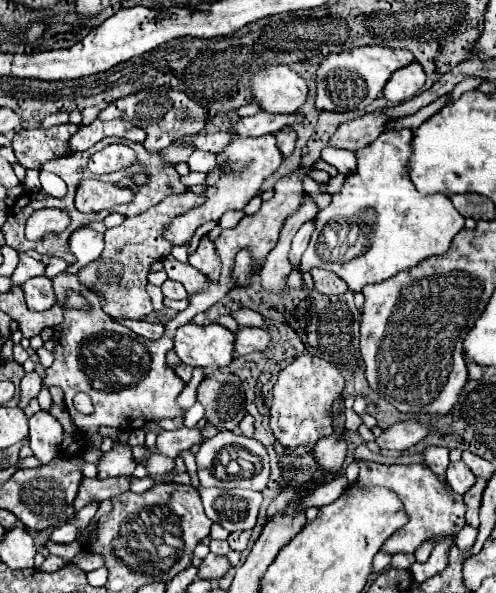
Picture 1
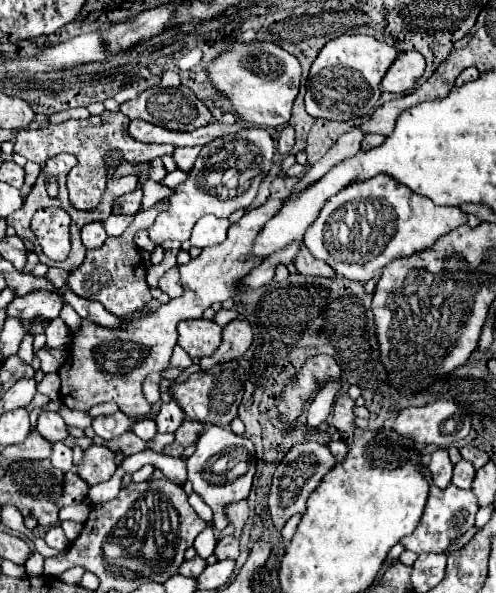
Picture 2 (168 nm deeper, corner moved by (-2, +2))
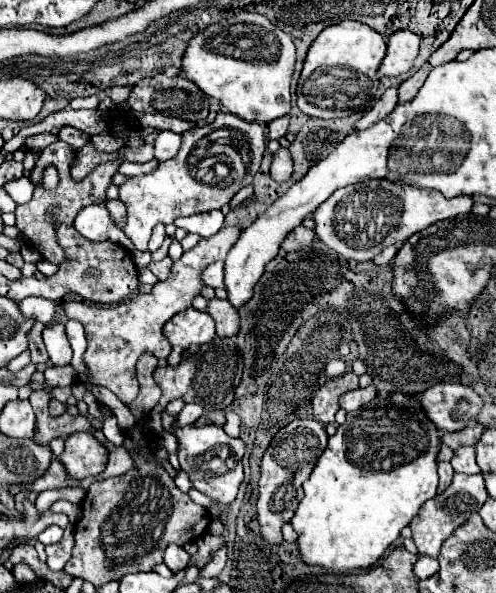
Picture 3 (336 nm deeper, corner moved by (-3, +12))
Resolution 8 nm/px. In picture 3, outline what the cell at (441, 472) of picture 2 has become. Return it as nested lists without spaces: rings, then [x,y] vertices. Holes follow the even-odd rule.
[[[437,462],[439,468],[439,492],[443,492],[453,480],[453,468],[449,462]]]

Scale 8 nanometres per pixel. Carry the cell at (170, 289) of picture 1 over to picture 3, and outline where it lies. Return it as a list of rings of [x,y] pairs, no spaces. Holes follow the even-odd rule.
[[[167,256],[167,258],[163,258],[161,262],[151,262],[151,264],[149,264],[149,270],[151,270],[159,280],[167,280],[167,276],[169,276],[169,272],[171,272],[171,266],[173,266],[173,260]]]

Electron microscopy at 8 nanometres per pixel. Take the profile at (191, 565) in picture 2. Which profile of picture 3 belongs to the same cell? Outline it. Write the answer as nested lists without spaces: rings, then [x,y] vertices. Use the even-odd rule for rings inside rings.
[[[171,546],[171,548],[167,548],[167,552],[165,552],[165,556],[163,556],[163,562],[165,562],[167,566],[171,566],[173,572],[187,568],[189,560],[191,560],[191,556],[189,556],[181,546]]]

